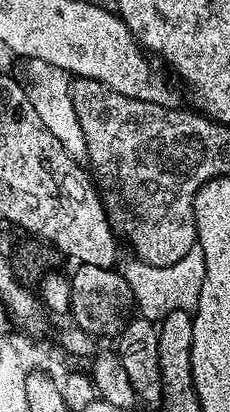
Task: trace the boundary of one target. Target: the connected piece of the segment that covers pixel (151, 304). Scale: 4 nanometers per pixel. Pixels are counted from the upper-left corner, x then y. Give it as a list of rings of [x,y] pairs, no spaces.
[[[199,244],[190,248],[178,264],[151,266],[139,260],[131,260],[122,267],[122,273],[132,293],[132,300],[139,317],[159,323],[160,319],[179,310],[195,311],[198,296],[202,296],[202,280],[206,276],[206,256],[202,256]]]

